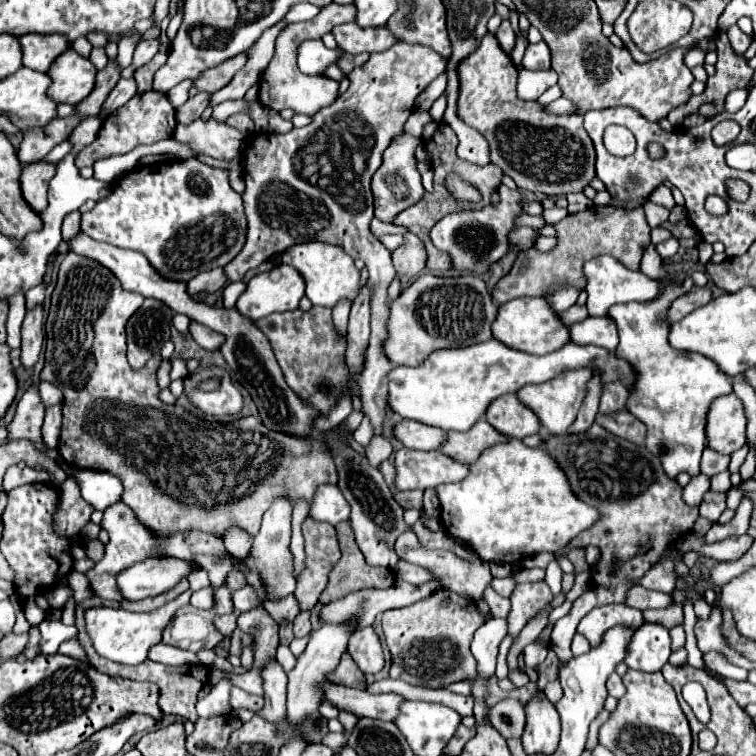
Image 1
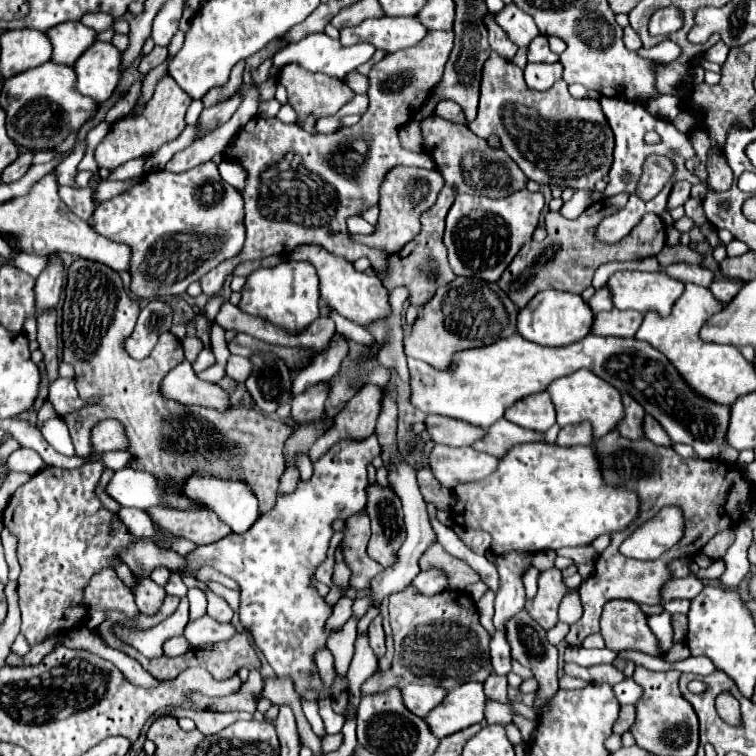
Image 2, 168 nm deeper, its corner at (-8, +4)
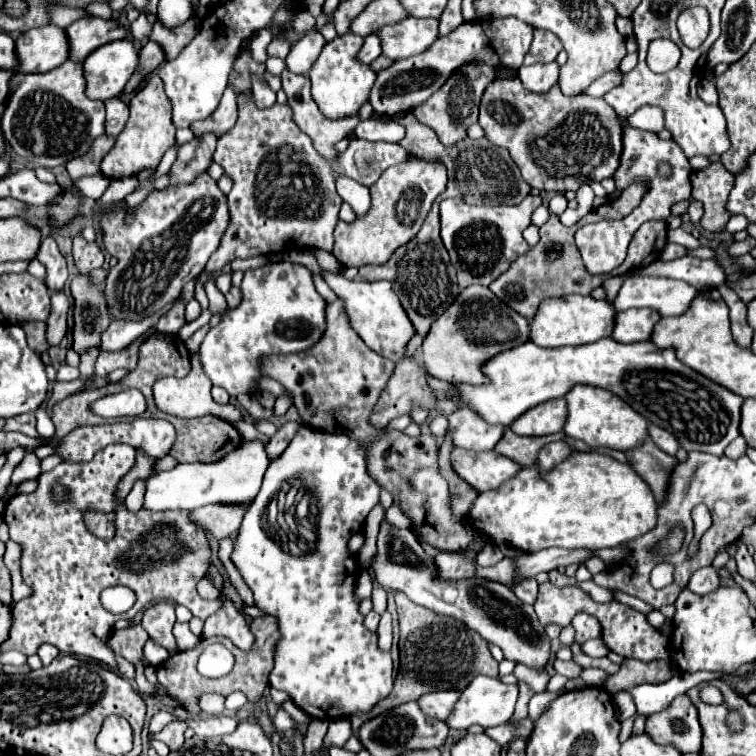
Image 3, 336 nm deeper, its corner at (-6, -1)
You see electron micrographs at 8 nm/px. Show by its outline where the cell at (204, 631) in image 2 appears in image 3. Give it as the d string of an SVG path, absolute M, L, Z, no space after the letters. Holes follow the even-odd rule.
M223 593L223 607L205 621L203 637L207 639L213 635L227 635L243 651L251 649L255 643L255 635L251 635L245 615L233 605L233 601L225 593Z

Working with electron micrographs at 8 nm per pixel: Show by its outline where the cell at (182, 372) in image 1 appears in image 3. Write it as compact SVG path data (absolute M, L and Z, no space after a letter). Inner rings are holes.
M277 261L245 271L241 283L243 301L203 339L201 363L213 385L223 387L231 397L253 393L261 379L261 357L275 353L299 353L311 349L325 331L325 299L315 291L307 267Z

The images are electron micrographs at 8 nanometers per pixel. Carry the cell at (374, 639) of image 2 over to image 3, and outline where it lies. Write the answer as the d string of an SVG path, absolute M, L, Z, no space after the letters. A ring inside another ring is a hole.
M385 611L381 615L381 623L379 623L379 629L377 629L377 633L379 633L379 647L385 649L385 651L389 651L391 641L393 641L393 627L391 627L391 623L393 623L391 613Z

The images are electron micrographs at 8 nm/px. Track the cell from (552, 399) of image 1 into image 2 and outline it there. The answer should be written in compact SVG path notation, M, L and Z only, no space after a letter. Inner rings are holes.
M577 370L571 376L559 378L557 382L553 382L553 386L549 386L547 392L555 404L557 424L561 428L567 424L577 424L577 422L589 420L593 424L595 438L599 438L599 436L611 432L617 426L617 420L623 418L623 404L621 404L619 390L615 390L613 386L609 386L609 382L597 378L589 370Z

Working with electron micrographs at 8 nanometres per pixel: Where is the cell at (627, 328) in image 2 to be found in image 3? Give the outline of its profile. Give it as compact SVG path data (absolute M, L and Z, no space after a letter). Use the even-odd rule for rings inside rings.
M627 309L617 313L613 339L619 343L637 343L651 339L651 331L655 323L661 319L657 311L647 309Z

